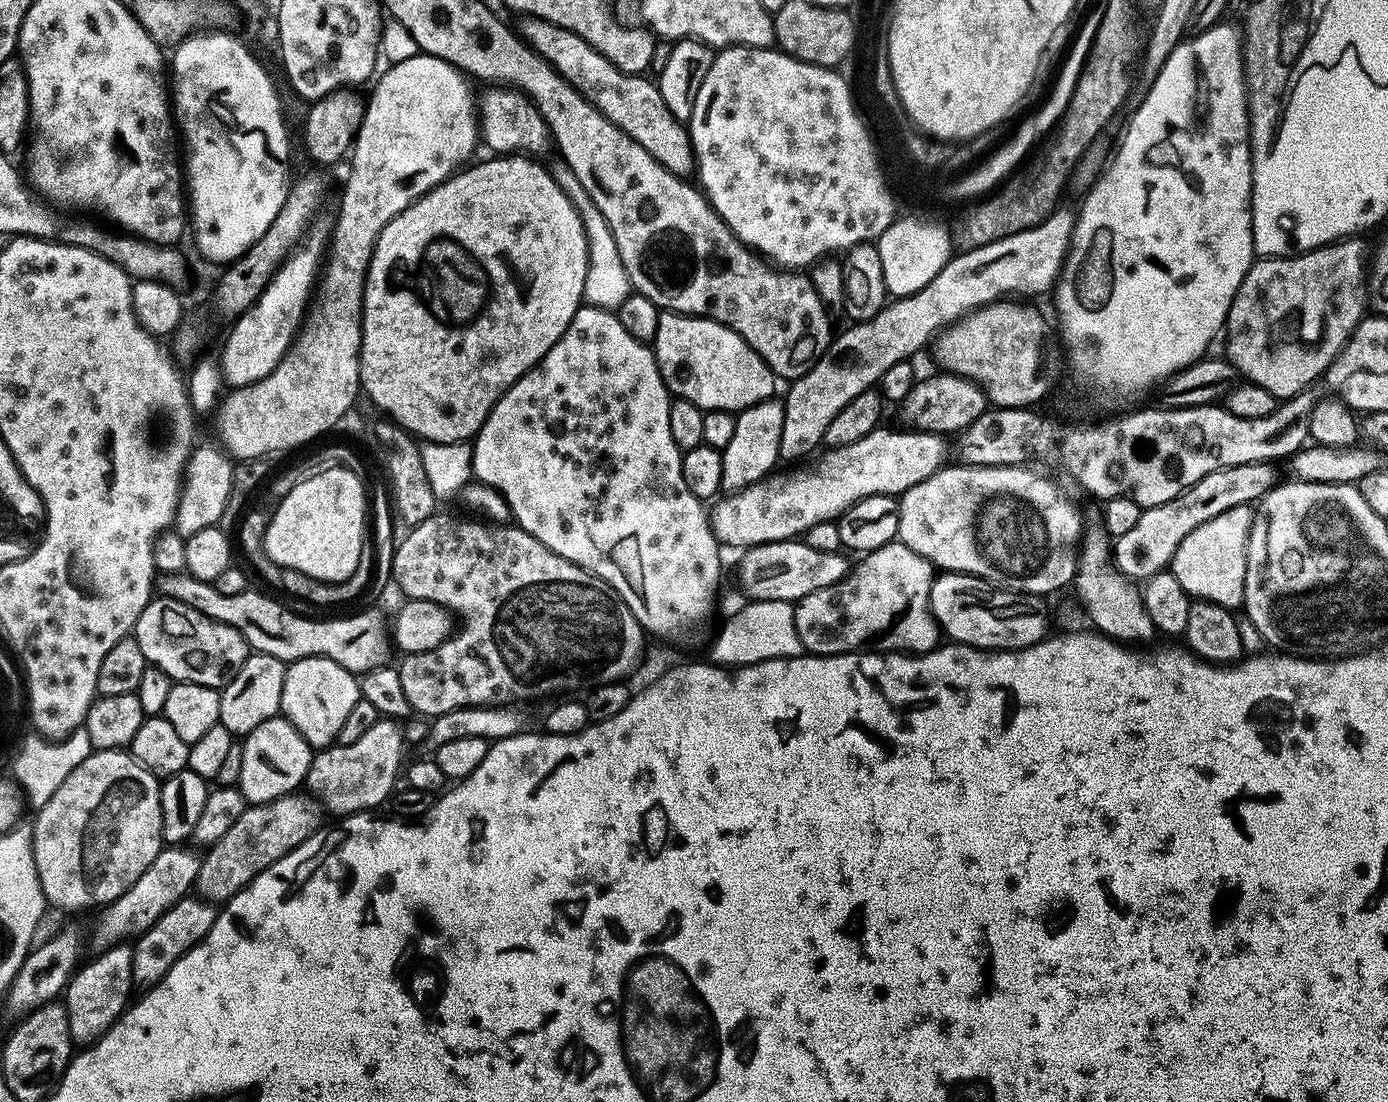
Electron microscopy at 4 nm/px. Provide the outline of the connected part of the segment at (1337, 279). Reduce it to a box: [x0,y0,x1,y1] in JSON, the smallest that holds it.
[1226,238,1366,401]

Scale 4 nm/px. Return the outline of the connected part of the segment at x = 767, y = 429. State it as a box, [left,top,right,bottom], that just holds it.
[720,398,784,494]

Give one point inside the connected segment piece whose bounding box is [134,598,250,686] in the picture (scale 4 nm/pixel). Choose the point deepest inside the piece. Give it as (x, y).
(233, 648)

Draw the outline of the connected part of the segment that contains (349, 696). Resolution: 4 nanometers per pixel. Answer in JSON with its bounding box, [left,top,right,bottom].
[280,656,361,750]

